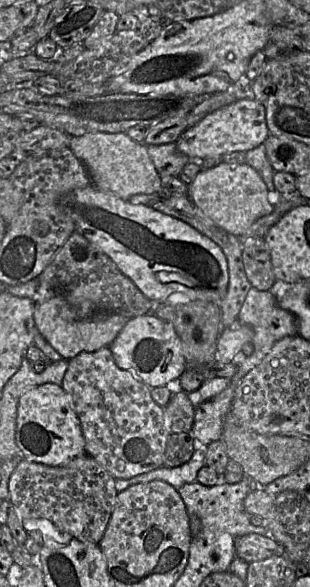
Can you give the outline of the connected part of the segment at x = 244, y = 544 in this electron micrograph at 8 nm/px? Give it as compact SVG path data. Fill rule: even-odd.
M250 533L237 538L235 542L236 557L247 563L263 560L272 556L285 554L285 547L271 536Z

